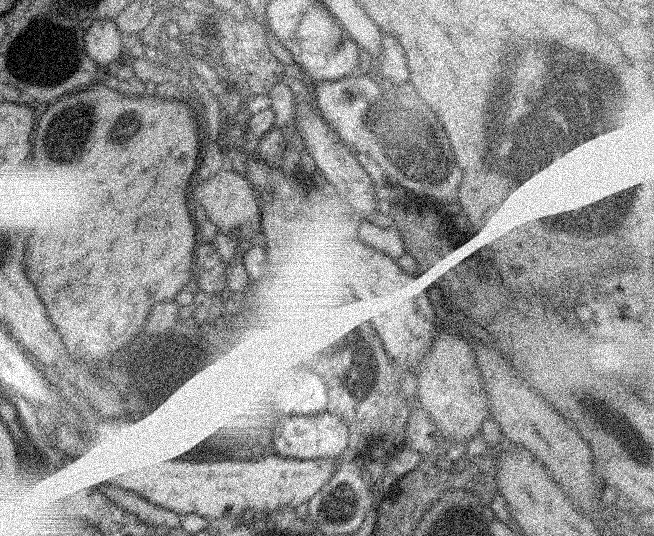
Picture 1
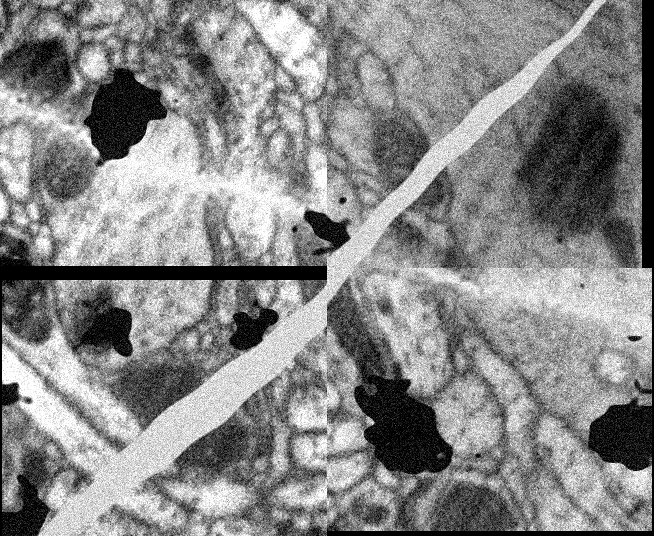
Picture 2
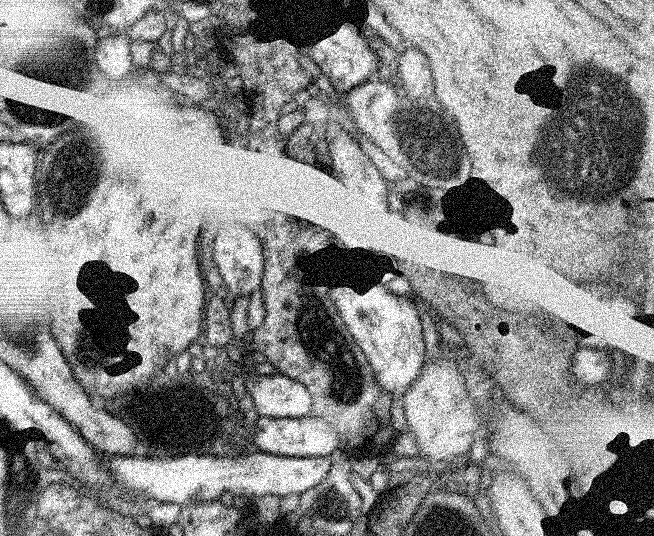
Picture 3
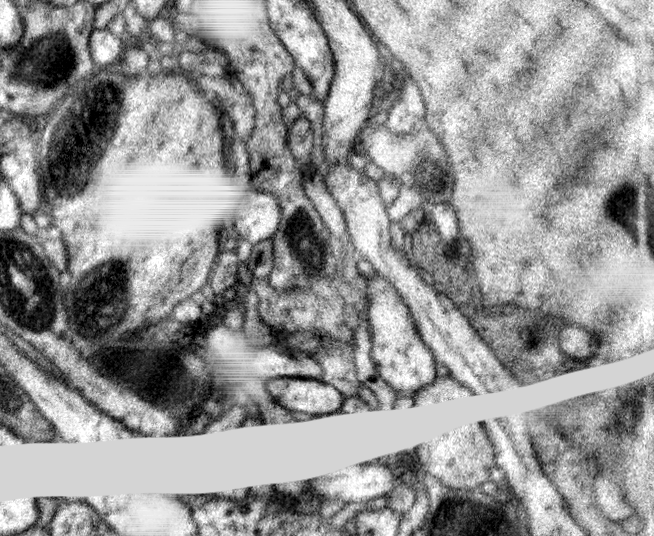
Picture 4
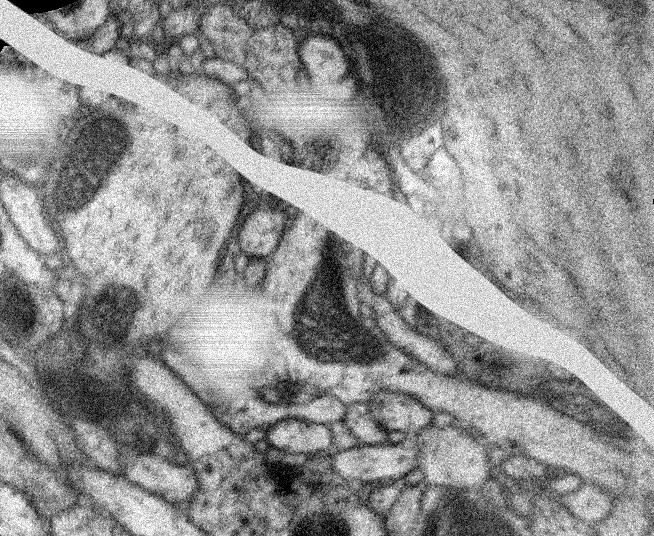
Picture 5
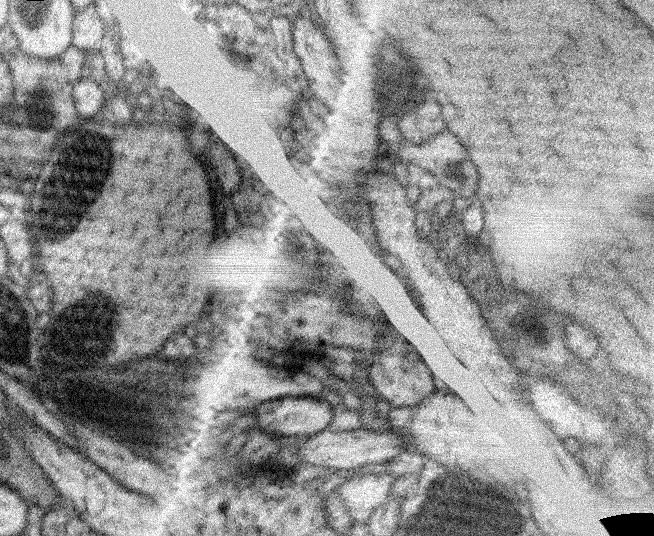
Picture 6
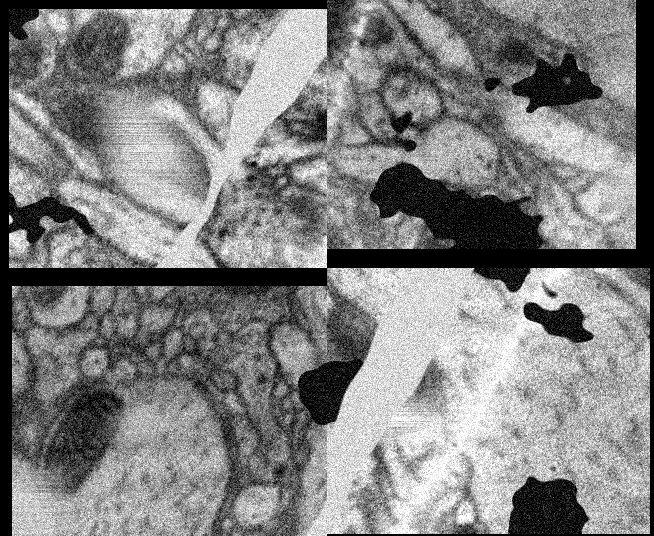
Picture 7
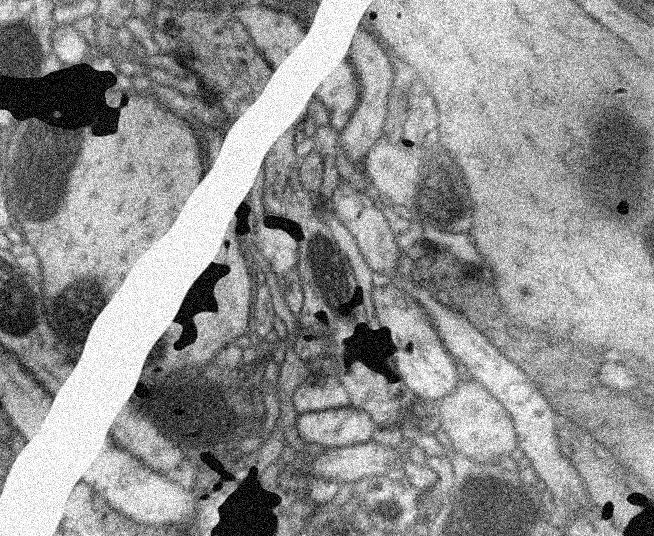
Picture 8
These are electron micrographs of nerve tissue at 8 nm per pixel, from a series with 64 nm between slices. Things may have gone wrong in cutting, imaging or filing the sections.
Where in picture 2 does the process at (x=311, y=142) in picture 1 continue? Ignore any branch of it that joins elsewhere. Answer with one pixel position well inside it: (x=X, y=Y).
(x=333, y=196)

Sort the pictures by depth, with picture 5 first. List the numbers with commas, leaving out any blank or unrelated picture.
5, 7, 6, 4, 8, 2, 3, 1

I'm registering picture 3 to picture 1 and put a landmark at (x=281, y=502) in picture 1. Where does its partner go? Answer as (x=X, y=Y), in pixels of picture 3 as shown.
(x=265, y=495)

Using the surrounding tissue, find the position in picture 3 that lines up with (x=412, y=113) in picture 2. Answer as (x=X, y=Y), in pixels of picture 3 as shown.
(x=449, y=111)

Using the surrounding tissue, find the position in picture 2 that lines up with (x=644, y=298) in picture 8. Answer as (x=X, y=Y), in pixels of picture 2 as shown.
(x=616, y=286)

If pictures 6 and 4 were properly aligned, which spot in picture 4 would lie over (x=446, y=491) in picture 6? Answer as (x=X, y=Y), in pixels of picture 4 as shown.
(x=452, y=520)

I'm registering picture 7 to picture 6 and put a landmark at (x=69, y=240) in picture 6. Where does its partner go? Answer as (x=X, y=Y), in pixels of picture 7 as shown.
(x=75, y=498)

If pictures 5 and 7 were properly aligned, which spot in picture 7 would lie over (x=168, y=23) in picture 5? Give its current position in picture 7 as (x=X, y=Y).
(x=150, y=320)

